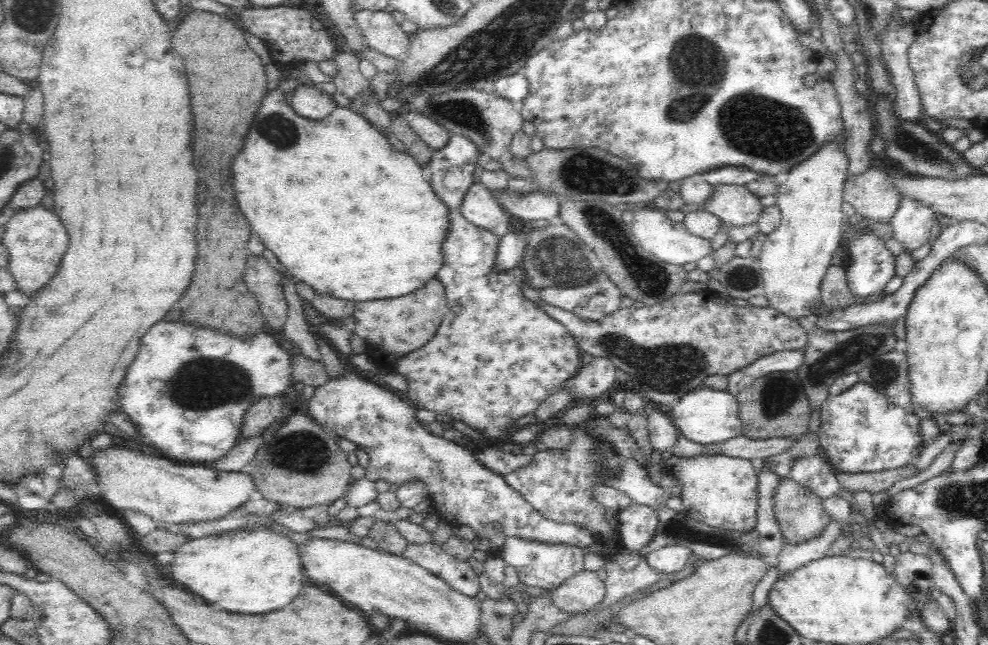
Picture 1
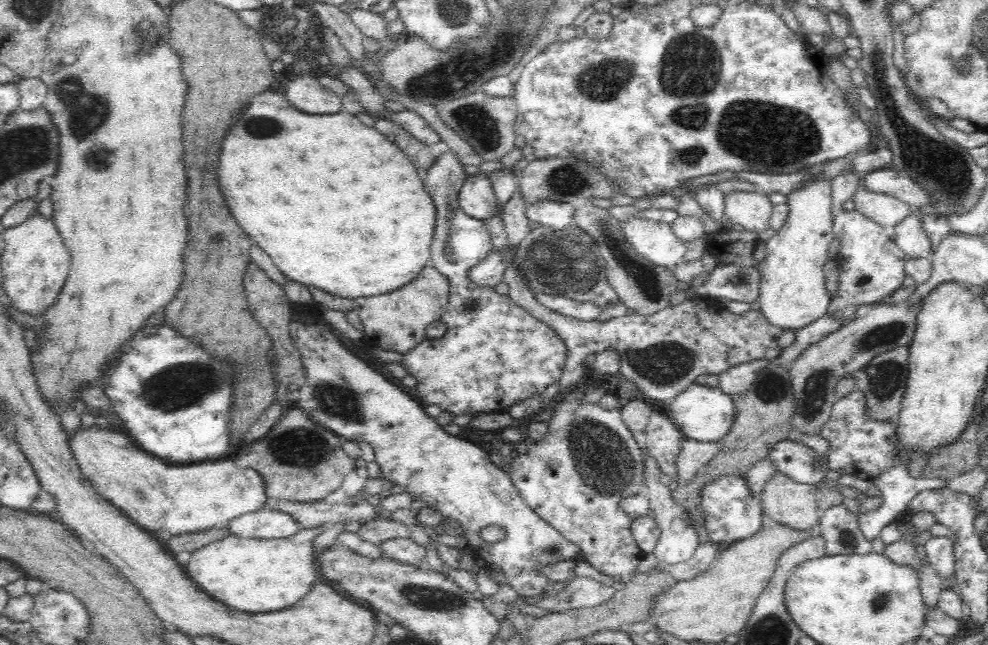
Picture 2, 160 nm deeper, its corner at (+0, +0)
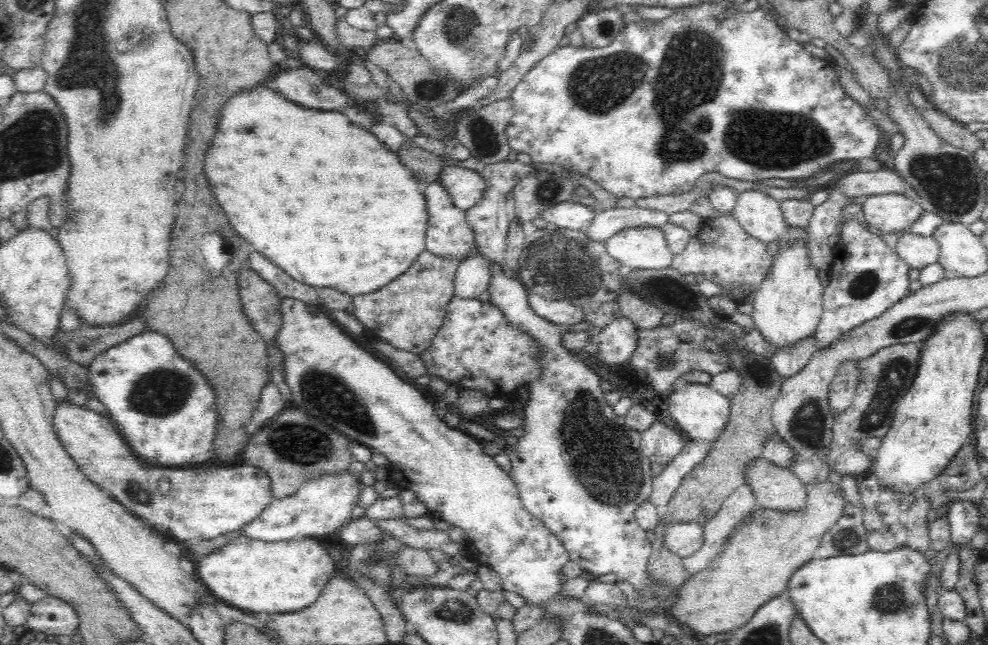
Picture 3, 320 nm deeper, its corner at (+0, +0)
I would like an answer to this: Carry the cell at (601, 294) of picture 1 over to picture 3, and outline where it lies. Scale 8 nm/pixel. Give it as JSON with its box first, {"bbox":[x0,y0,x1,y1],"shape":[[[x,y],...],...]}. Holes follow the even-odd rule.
{"bbox":[528,292,583,328],"shape":[[[532,292],[528,294],[528,302],[536,315],[562,328],[583,320],[582,309],[574,303],[546,299]]]}

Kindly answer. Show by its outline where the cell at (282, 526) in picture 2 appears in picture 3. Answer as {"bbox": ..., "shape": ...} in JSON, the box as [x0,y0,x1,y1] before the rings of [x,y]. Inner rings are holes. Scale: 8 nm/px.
{"bbox":[241,468,360,542],"shape":[[[350,468],[339,474],[319,475],[318,477],[302,482],[300,488],[284,498],[273,498],[270,504],[249,525],[243,526],[241,531],[248,538],[263,540],[264,542],[289,541],[304,537],[330,536],[339,532],[352,521],[352,510],[359,508],[360,502],[360,478],[352,474]]]}

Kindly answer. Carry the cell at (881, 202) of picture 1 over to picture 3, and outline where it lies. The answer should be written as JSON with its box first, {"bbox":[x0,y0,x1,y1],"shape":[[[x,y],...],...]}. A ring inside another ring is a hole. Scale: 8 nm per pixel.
{"bbox":[863,192,924,234],"shape":[[[890,192],[890,194],[876,194],[869,196],[863,203],[864,216],[869,224],[870,230],[876,228],[882,233],[886,234],[904,234],[910,233],[907,230],[913,226],[913,224],[921,217],[924,212],[921,207],[921,203],[916,199],[906,197],[903,194],[896,194]]]}

